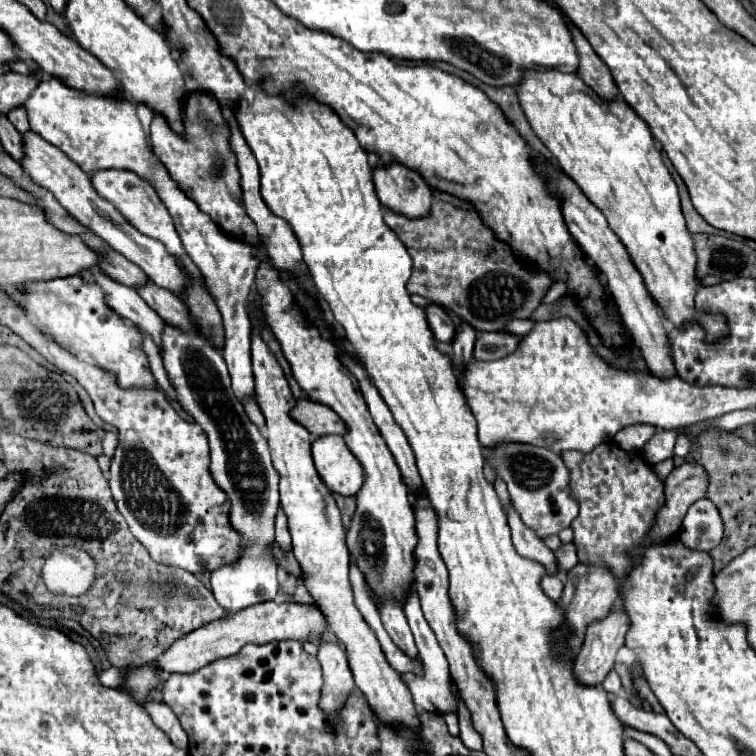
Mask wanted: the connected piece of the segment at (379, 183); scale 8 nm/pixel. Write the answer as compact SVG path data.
M393 163L389 167L375 167L373 171L373 181L375 181L375 191L383 207L409 217L409 219L423 219L431 211L431 199L433 193L429 185L423 181L423 177L399 163Z

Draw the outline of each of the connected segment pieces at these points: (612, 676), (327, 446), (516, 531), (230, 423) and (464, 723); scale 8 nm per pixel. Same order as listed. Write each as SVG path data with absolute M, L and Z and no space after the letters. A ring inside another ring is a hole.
M615 669L609 671L609 675L605 677L605 681L603 681L601 685L603 685L603 689L605 689L607 693L617 693L617 691L621 689L621 679L619 679L619 675L615 673Z
M321 437L313 443L313 459L323 483L339 495L357 495L365 481L365 471L349 451L343 437Z
M513 505L507 507L507 519L509 519L509 527L511 527L511 537L513 537L513 545L517 549L517 553L539 561L545 565L547 573L555 575L557 573L557 565L553 561L553 551L539 539L537 533L533 533L533 529L529 529L519 513L513 509Z
M167 323L161 335L161 355L179 405L207 433L211 477L231 501L229 523L241 535L241 553L235 563L223 565L211 573L211 591L223 609L237 613L245 607L271 599L269 595L277 595L279 589L279 565L271 549L275 541L275 515L279 511L277 473L271 465L263 433L249 421L243 405L231 389L231 379L221 353L199 335L185 333Z
M459 705L459 727L461 727L461 741L467 749L471 751L481 751L481 737L479 733L473 729L471 721L469 721L469 711L465 709L465 705Z

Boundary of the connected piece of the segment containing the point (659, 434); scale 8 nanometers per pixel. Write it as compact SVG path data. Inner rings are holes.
M655 431L655 435L643 445L643 459L649 465L655 465L659 461L665 461L673 455L673 445L675 445L677 433L673 431Z

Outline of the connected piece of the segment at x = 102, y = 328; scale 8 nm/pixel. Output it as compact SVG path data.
M77 275L37 281L23 293L21 307L73 355L91 357L99 367L117 373L117 383L121 383L123 389L157 389L145 353L133 347L133 341L141 341L141 329L137 325L125 325L121 317L109 313L109 309L105 309L105 297L101 297L101 289L97 289L97 285L83 285Z

